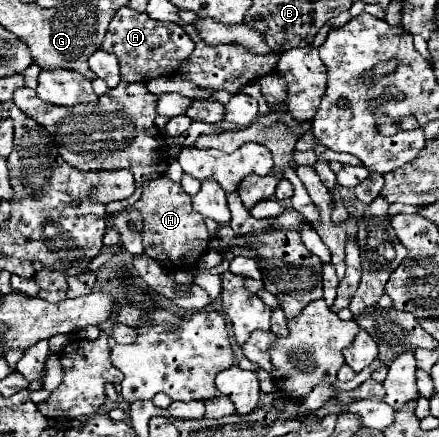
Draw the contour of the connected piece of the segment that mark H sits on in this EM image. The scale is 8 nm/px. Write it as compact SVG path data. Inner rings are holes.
M162 174L152 182L144 182L142 198L134 204L134 208L138 208L144 218L144 252L168 272L194 272L198 258L210 246L210 238L204 218L192 210L192 198L184 192L184 188Z

